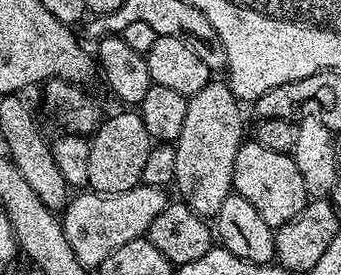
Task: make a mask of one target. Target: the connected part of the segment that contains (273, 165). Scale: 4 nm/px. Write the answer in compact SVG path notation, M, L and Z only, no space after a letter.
M253 138L247 139L236 150L232 178L233 191L248 198L248 202L252 202L254 209L259 212L260 218L264 218L264 222L268 222L272 229L295 220L308 202L304 178L300 178L300 170L296 170L293 155L289 152L264 150L264 146L260 146L260 142Z

